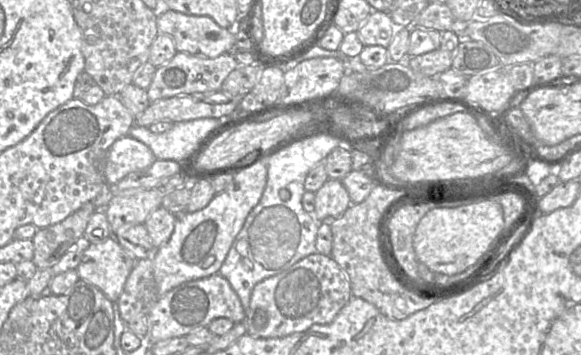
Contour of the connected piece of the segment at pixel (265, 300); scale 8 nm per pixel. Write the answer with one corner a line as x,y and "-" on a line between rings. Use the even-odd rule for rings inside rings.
320,253
308,255
283,272
257,283
251,294
244,324
246,334
258,338
284,337
303,332
312,325
328,324
351,299
351,288
347,274
331,256

